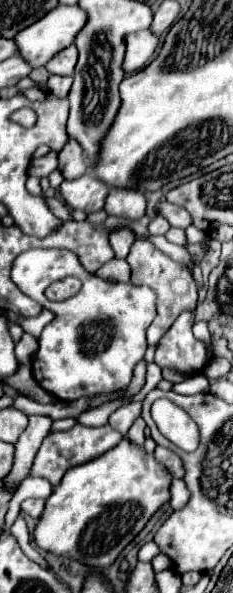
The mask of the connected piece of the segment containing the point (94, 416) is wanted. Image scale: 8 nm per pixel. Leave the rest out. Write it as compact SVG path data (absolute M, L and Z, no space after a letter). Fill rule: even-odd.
M117 400L117 402L109 402L105 406L99 406L99 408L93 408L93 410L85 410L83 414L77 416L77 420L83 426L103 426L103 424L107 424L109 414L113 410L117 410L119 406L123 406L123 404L127 404L127 402L125 400Z

